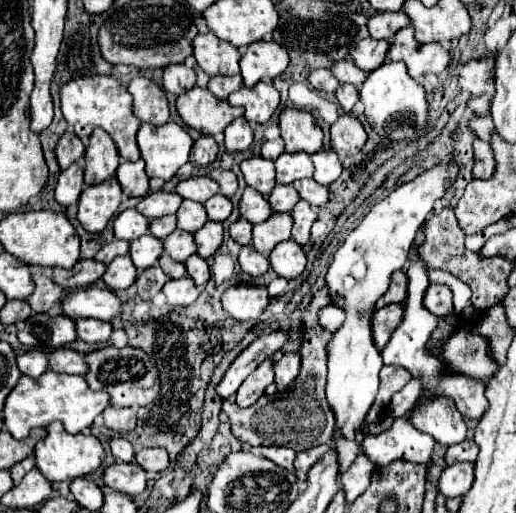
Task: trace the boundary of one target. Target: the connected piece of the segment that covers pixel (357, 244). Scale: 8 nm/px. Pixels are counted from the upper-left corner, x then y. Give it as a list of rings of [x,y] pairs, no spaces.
[[[450,162],[448,166],[446,164],[438,164],[430,170],[426,170],[424,174],[416,176],[414,180],[402,184],[400,188],[392,190],[384,200],[376,202],[370,212],[364,216],[364,220],[346,236],[344,244],[336,250],[334,254],[334,260],[326,272],[326,286],[330,290],[330,296],[332,296],[332,302],[340,304],[340,308],[346,312],[346,320],[344,324],[332,334],[332,340],[326,344],[326,354],[328,354],[328,386],[326,386],[326,398],[336,414],[336,426],[342,430],[342,434],[348,438],[348,440],[354,440],[354,432],[358,428],[364,426],[364,418],[376,398],[376,392],[378,392],[378,372],[382,368],[382,356],[374,344],[374,338],[372,338],[372,312],[374,312],[374,306],[378,302],[378,298],[388,290],[388,284],[390,284],[390,278],[394,274],[394,270],[402,268],[408,260],[408,252],[410,252],[410,246],[416,238],[416,232],[420,230],[420,226],[424,224],[426,220],[426,214],[432,210],[434,202],[438,198],[444,196],[444,190],[446,190],[446,184],[452,184],[458,176],[458,164],[456,162]]]

